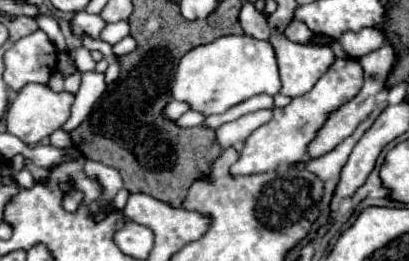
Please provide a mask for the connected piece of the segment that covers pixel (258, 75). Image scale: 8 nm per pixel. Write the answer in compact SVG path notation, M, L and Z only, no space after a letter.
M223 36L189 50L181 58L171 86L171 96L173 100L187 102L191 110L209 116L223 114L231 106L257 94L275 96L279 86L277 62L269 42L255 40L251 36Z

